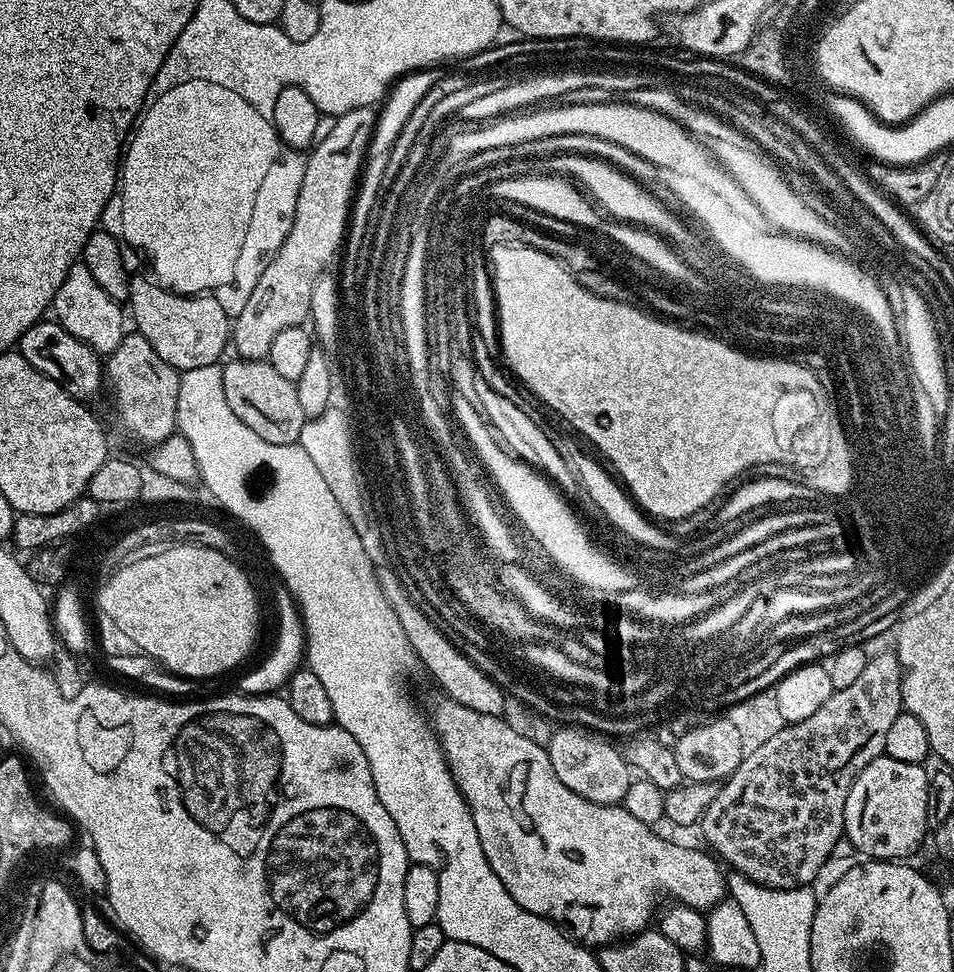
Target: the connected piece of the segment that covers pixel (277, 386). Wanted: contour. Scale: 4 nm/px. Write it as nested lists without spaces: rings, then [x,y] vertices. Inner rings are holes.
[[[232,358],[229,364],[223,365],[223,370],[222,386],[230,410],[234,410],[234,414],[238,414],[238,418],[258,434],[258,438],[275,444],[297,443],[306,417],[298,403],[298,390],[293,381],[282,378],[267,359]]]

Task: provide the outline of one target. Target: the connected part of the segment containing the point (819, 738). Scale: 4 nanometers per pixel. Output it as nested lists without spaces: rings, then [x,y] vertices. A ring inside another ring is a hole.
[[[889,650],[873,655],[868,661],[866,670],[862,670],[862,675],[851,686],[833,690],[830,698],[826,698],[826,702],[822,702],[822,706],[818,706],[818,710],[814,710],[814,714],[810,714],[810,718],[806,718],[802,722],[794,722],[793,724],[785,723],[784,728],[778,730],[778,734],[774,738],[770,738],[768,742],[763,742],[763,744],[751,749],[745,755],[744,761],[738,766],[738,770],[734,770],[734,774],[720,784],[720,793],[714,798],[714,802],[710,802],[710,806],[704,812],[704,817],[700,819],[698,828],[699,831],[704,831],[704,840],[709,844],[707,847],[717,857],[720,857],[722,860],[724,858],[728,863],[732,864],[730,866],[735,871],[741,872],[741,874],[756,884],[764,884],[770,888],[785,889],[803,888],[811,885],[811,880],[823,870],[824,863],[833,859],[832,851],[834,850],[835,843],[844,836],[846,798],[856,776],[860,775],[870,762],[874,762],[875,759],[884,755],[886,733],[890,731],[890,722],[894,722],[894,718],[898,718],[901,710],[900,663],[895,651]]]

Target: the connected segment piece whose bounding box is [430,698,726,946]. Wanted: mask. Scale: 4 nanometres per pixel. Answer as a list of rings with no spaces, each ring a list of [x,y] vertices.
[[[440,698],[432,716],[430,712],[430,723],[432,731],[436,733],[440,741],[440,747],[444,749],[444,756],[448,760],[448,769],[452,771],[454,782],[460,793],[464,795],[464,801],[468,803],[468,809],[474,818],[474,826],[478,830],[478,842],[482,846],[482,854],[486,858],[486,862],[490,862],[490,870],[494,870],[494,874],[498,874],[502,886],[506,886],[510,898],[514,898],[514,902],[518,902],[518,906],[522,906],[522,910],[530,910],[530,914],[538,914],[551,920],[557,928],[563,930],[581,945],[607,946],[619,941],[621,937],[627,938],[636,935],[637,932],[645,931],[651,925],[648,924],[651,920],[653,923],[658,912],[656,899],[659,898],[660,892],[669,892],[673,901],[689,904],[691,908],[701,910],[711,910],[721,900],[725,899],[726,872],[724,868],[722,870],[716,865],[718,860],[715,855],[709,854],[707,851],[704,851],[705,853],[699,852],[696,848],[687,848],[684,844],[675,844],[672,840],[663,840],[656,833],[657,829],[653,825],[638,822],[638,818],[633,818],[622,806],[595,804],[584,797],[580,797],[574,790],[570,790],[569,787],[564,786],[558,780],[558,775],[550,764],[547,747],[536,745],[527,731],[520,730],[519,732],[514,725],[507,724],[504,718],[500,716],[478,714],[478,710],[470,710],[466,706],[447,698]]]

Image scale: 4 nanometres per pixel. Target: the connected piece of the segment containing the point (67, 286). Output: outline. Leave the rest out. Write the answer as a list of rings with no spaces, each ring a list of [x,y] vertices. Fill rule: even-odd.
[[[77,262],[66,274],[62,286],[58,286],[58,294],[52,299],[51,311],[56,323],[74,334],[74,338],[86,342],[86,346],[98,353],[107,354],[116,349],[118,342],[122,342],[126,335],[126,312],[120,308],[123,308],[121,301],[110,298],[102,286],[94,282],[94,274],[90,274],[82,262]]]

